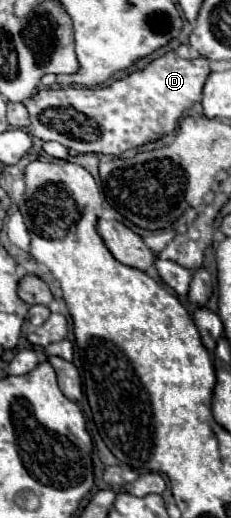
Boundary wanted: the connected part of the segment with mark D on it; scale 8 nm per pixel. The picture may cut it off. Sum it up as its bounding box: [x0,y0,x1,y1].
[24,51,210,157]

